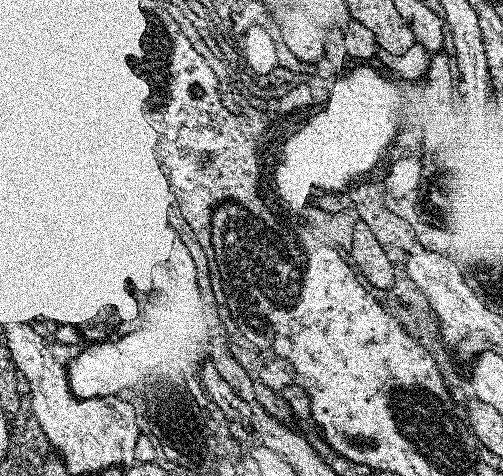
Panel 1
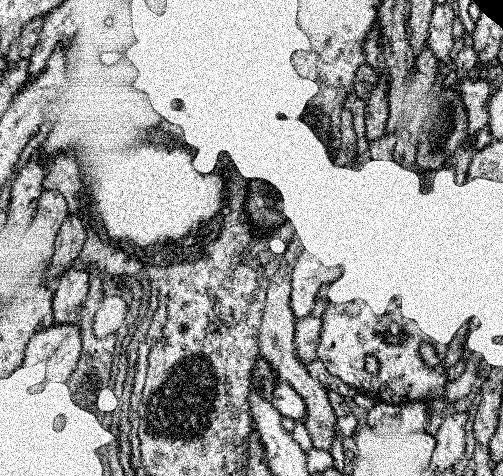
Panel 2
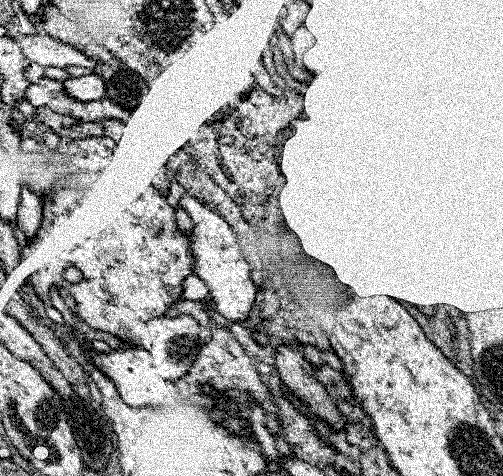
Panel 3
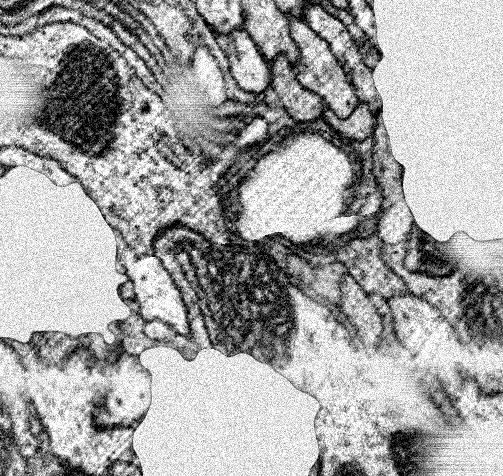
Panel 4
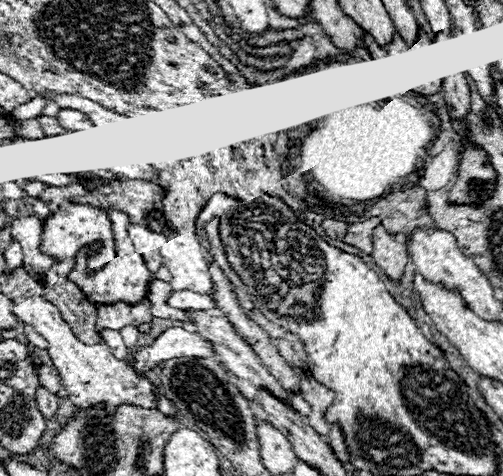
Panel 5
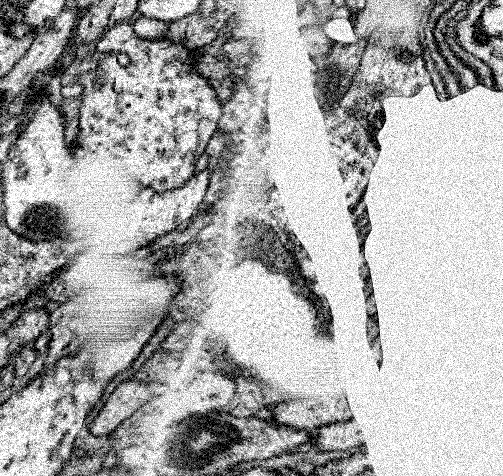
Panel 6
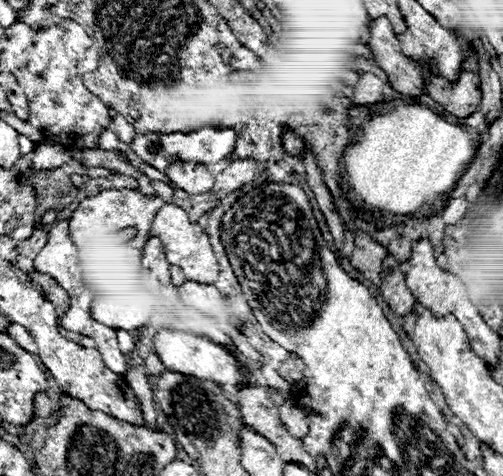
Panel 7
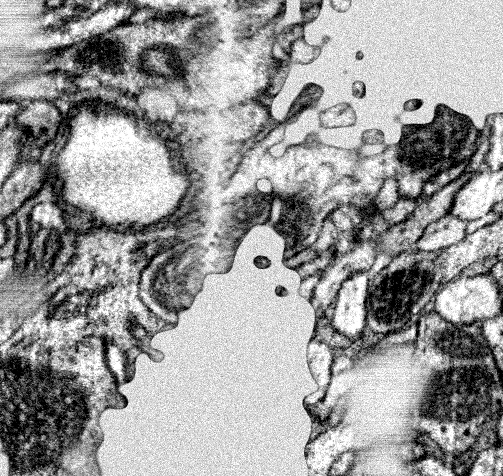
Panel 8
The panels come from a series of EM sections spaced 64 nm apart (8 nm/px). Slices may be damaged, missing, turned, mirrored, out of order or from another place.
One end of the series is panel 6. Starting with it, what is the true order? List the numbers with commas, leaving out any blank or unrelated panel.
6, 3, 2, 1, 4, 5, 8, 7

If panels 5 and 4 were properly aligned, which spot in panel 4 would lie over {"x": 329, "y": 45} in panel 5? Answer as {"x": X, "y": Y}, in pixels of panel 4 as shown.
{"x": 283, "y": 115}

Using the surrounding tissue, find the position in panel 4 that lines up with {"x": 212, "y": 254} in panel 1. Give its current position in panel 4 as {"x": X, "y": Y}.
{"x": 208, "y": 289}

